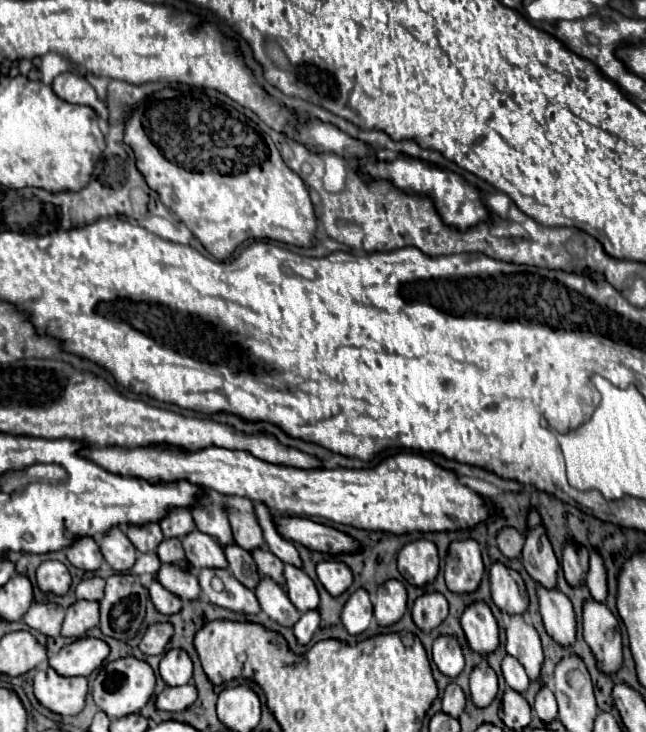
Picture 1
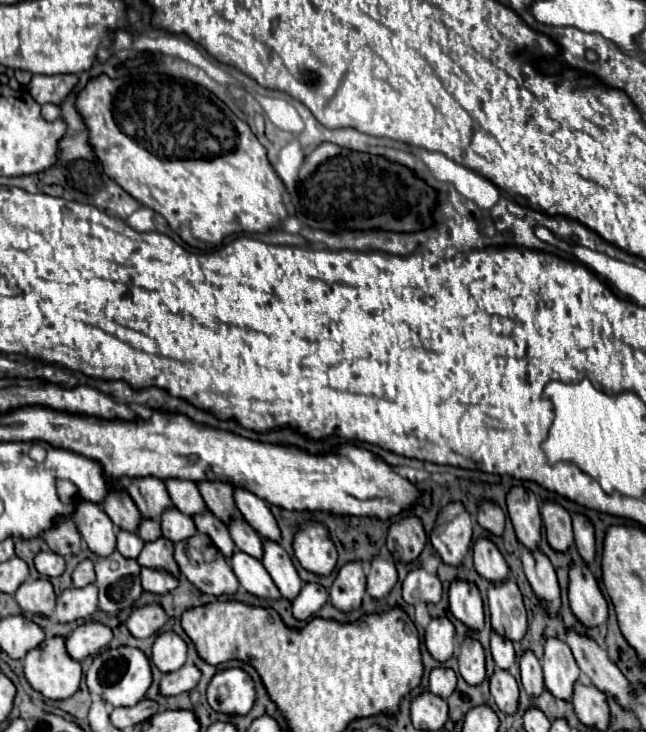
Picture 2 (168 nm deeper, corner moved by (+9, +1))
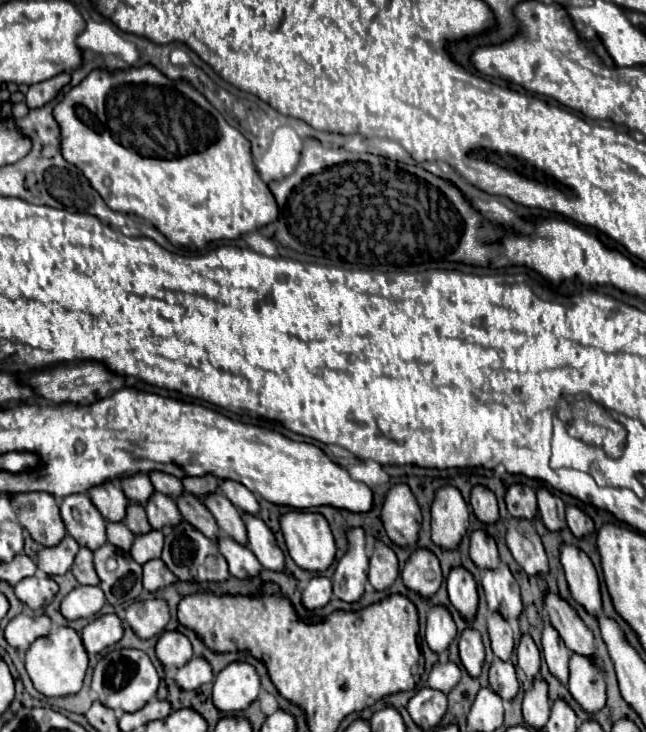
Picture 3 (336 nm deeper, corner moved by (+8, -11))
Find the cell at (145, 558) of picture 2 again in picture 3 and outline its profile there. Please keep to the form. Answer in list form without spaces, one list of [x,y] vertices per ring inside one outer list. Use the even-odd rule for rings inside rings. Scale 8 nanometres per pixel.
[[[150,530],[142,536],[134,536],[134,544],[130,548],[130,556],[138,562],[144,564],[152,558],[160,558],[162,554],[162,544],[164,544],[164,536],[160,530]]]

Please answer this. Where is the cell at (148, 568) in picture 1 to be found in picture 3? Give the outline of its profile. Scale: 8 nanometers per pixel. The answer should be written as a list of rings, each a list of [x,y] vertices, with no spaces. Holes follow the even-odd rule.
[[[106,522],[106,536],[108,536],[108,542],[114,544],[116,548],[124,550],[124,552],[130,552],[130,546],[132,546],[132,540],[134,540],[134,534],[126,528],[124,522]]]

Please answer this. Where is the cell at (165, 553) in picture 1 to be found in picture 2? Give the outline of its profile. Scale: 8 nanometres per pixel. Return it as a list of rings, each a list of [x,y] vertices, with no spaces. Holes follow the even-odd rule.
[[[141,520],[137,534],[143,542],[153,542],[157,540],[157,536],[161,536],[161,524],[157,520]]]

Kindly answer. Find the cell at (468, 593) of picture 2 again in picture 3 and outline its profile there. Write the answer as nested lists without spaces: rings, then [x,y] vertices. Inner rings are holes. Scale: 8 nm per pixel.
[[[456,566],[448,574],[448,594],[450,602],[458,608],[458,612],[464,618],[474,618],[476,608],[478,608],[478,592],[476,592],[476,582],[474,576],[464,568]]]

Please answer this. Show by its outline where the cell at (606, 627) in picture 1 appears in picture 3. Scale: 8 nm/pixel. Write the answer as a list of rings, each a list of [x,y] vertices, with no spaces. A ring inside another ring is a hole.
[[[562,544],[560,546],[560,562],[566,572],[566,580],[570,592],[576,602],[580,602],[590,614],[600,616],[602,598],[598,586],[598,574],[594,570],[592,560],[576,546]]]

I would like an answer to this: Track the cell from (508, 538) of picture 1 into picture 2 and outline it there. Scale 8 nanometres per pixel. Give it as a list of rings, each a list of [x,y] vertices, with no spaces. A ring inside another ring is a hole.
[[[481,502],[479,504],[479,514],[477,514],[477,522],[481,528],[485,528],[487,532],[495,534],[495,536],[503,536],[505,532],[505,514],[499,506],[489,504],[489,502]]]

